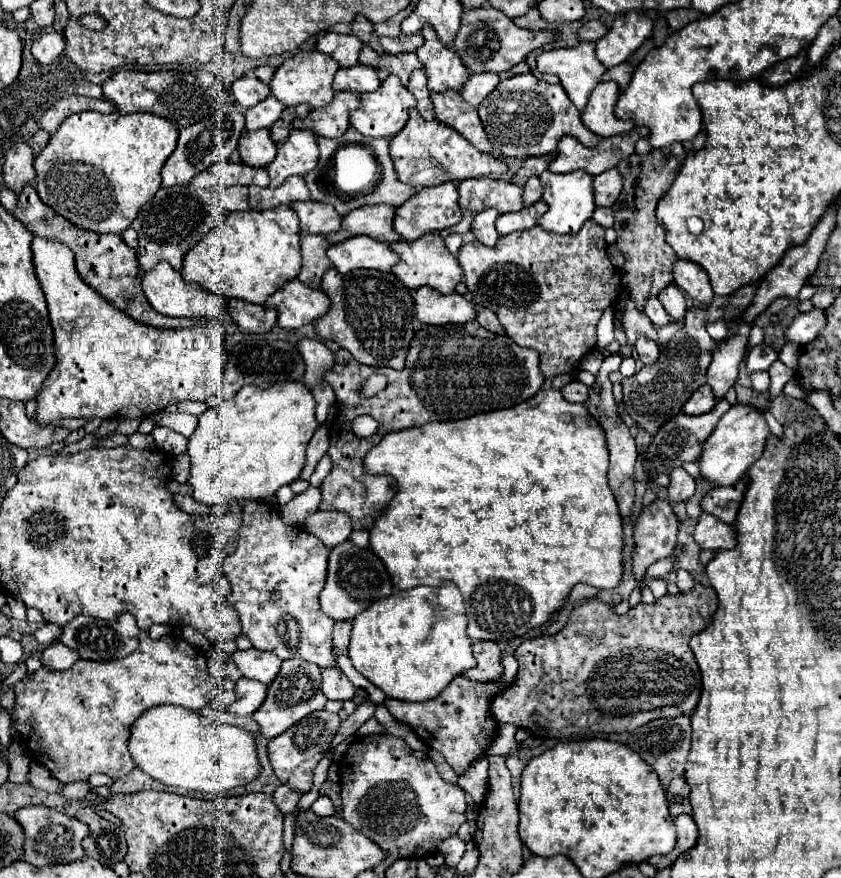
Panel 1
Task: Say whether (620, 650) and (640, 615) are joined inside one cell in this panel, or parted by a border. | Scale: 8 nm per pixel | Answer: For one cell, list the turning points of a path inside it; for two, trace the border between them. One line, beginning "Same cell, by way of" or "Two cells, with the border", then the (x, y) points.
Same cell, by way of (628, 642)

